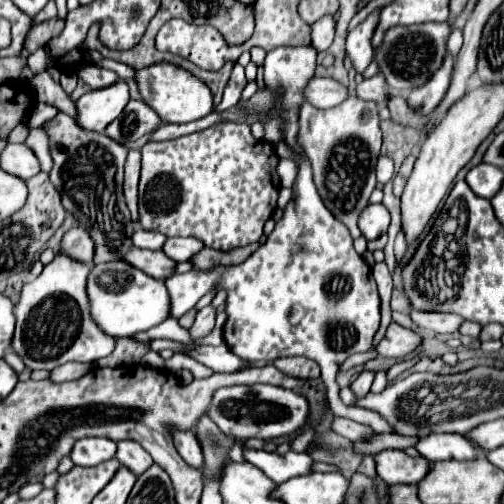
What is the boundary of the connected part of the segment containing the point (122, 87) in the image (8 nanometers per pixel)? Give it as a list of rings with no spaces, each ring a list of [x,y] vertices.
[[[123,80],[109,88],[89,90],[77,102],[77,124],[83,130],[103,132],[127,106],[129,88]]]

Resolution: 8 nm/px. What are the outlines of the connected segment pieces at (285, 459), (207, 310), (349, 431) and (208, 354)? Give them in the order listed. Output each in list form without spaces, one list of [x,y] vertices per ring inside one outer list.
[[[243,446],[243,458],[263,470],[275,484],[281,484],[283,480],[289,480],[289,476],[303,476],[311,472],[311,458],[309,454],[275,454],[275,452],[265,452],[265,450],[255,450],[255,448],[245,448]]]
[[[211,304],[205,306],[203,310],[199,310],[199,314],[197,314],[197,318],[195,318],[195,324],[193,324],[193,328],[189,330],[191,336],[193,336],[193,338],[203,338],[203,336],[207,336],[207,334],[213,330],[213,326],[215,326],[215,316],[217,316],[217,312],[215,312],[215,308],[213,308]]]
[[[339,416],[333,418],[331,430],[337,432],[337,434],[341,434],[341,436],[345,436],[345,438],[349,438],[351,442],[361,440],[361,438],[369,438],[373,434],[371,428],[367,428],[363,424],[357,424],[353,420],[347,420],[347,418],[339,418]]]
[[[225,344],[223,346],[197,346],[193,350],[185,350],[187,356],[195,358],[197,362],[205,364],[207,368],[215,370],[215,372],[237,372],[239,368],[247,366],[247,362],[239,360]]]

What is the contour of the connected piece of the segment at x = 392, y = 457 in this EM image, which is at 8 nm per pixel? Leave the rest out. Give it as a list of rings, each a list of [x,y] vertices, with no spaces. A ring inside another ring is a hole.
[[[383,450],[375,456],[377,476],[385,484],[417,484],[429,472],[429,462],[411,458],[401,450]]]

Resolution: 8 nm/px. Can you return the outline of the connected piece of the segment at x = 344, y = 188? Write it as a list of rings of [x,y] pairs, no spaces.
[[[355,96],[327,110],[303,104],[299,112],[299,142],[311,160],[313,182],[321,200],[331,214],[349,228],[353,238],[361,236],[357,218],[359,212],[369,204],[369,194],[375,188],[375,164],[381,150],[377,104],[355,100]]]

